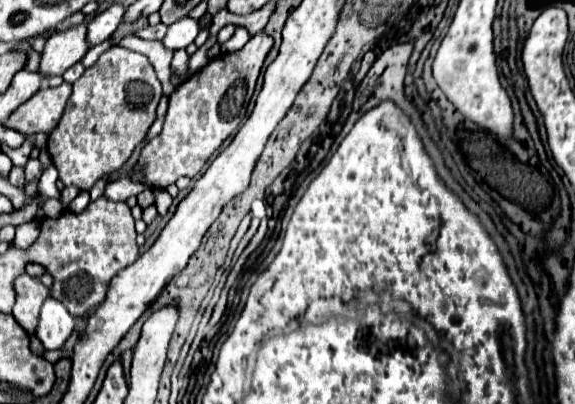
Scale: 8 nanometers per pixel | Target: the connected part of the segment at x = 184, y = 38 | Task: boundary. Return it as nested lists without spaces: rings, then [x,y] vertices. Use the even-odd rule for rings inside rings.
[[[183,17],[183,19],[175,21],[175,23],[167,29],[167,33],[165,33],[165,37],[163,37],[163,45],[165,45],[167,49],[171,49],[171,51],[185,49],[185,47],[189,47],[189,45],[195,41],[199,29],[201,29],[201,27],[199,27],[199,23],[197,23],[195,19]]]

